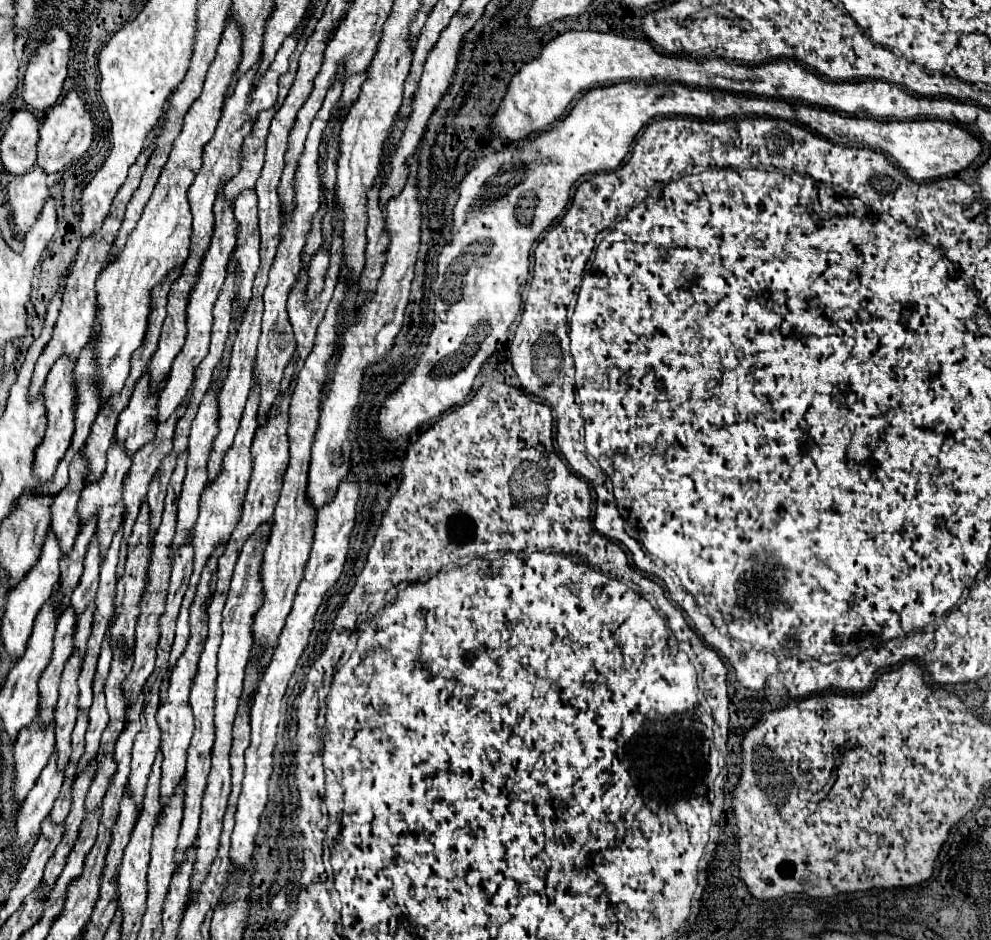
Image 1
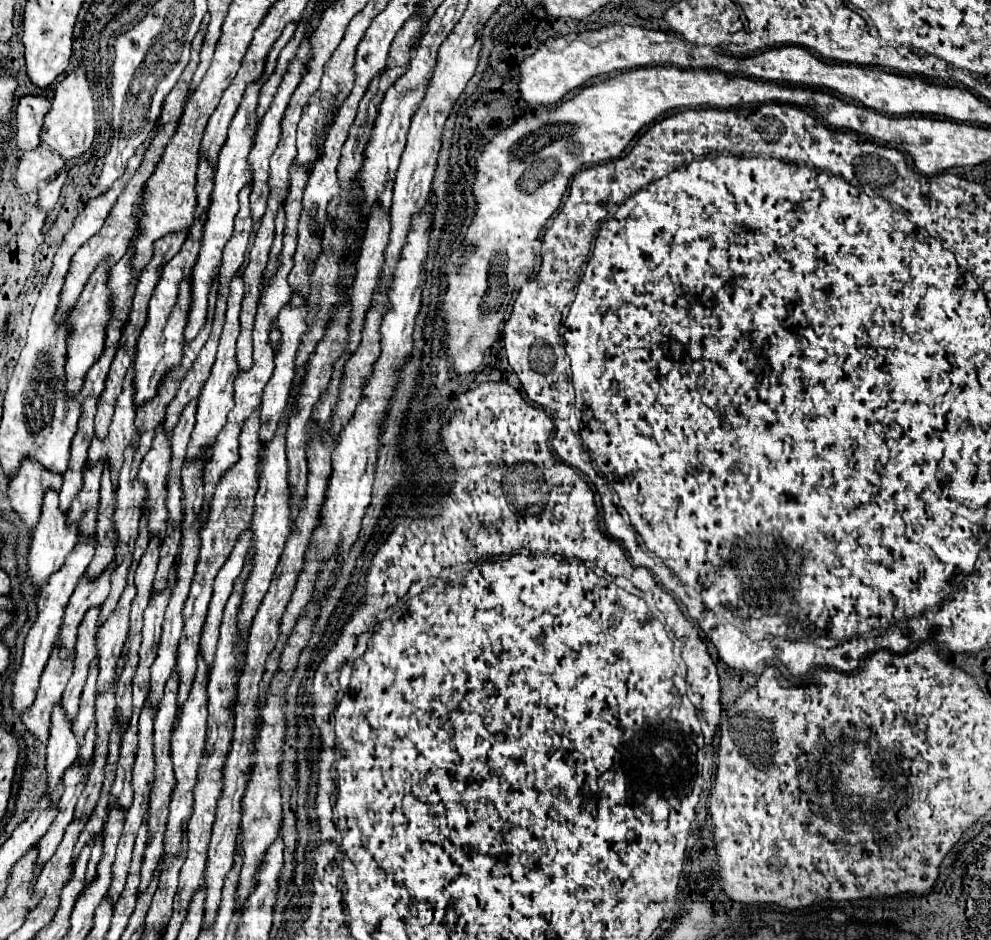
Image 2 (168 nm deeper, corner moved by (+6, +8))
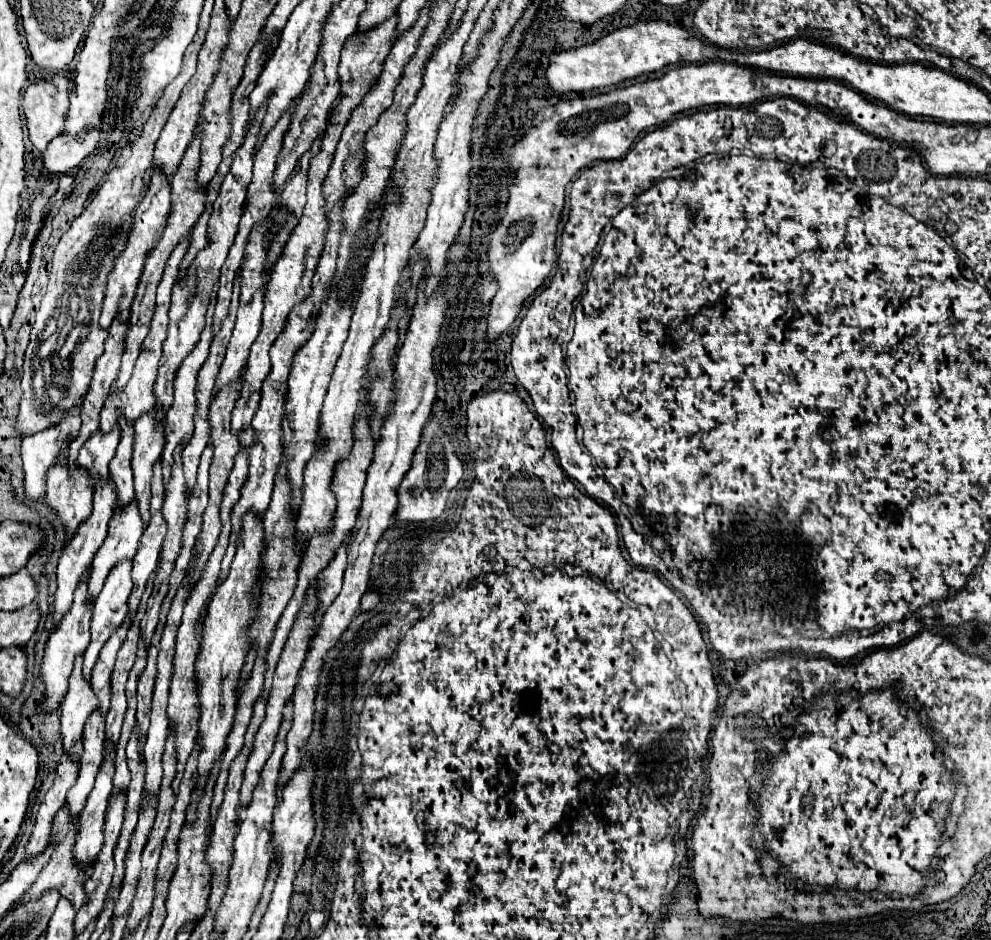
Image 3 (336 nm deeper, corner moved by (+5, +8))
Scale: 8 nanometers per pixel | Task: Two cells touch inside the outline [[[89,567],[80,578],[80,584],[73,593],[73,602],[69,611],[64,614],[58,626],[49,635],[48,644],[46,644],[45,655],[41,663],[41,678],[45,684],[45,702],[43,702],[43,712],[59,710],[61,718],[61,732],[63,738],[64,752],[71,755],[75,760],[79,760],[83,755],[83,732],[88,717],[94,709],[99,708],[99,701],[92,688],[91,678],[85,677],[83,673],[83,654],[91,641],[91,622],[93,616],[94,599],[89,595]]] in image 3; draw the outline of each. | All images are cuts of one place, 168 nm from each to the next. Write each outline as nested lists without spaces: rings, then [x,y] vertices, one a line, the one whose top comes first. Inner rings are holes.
[[[89,567],[80,578],[80,584],[73,593],[73,602],[69,611],[64,614],[58,626],[49,635],[46,644],[45,655],[41,663],[41,678],[45,684],[45,702],[43,702],[43,712],[55,711],[61,705],[64,696],[68,691],[69,680],[75,665],[75,660],[79,655],[83,655],[91,641],[91,622],[93,616],[94,599],[89,595]]]
[[[83,655],[75,660],[68,691],[59,705],[64,752],[79,760],[83,755],[83,732],[88,717],[99,708],[91,678],[83,673]]]

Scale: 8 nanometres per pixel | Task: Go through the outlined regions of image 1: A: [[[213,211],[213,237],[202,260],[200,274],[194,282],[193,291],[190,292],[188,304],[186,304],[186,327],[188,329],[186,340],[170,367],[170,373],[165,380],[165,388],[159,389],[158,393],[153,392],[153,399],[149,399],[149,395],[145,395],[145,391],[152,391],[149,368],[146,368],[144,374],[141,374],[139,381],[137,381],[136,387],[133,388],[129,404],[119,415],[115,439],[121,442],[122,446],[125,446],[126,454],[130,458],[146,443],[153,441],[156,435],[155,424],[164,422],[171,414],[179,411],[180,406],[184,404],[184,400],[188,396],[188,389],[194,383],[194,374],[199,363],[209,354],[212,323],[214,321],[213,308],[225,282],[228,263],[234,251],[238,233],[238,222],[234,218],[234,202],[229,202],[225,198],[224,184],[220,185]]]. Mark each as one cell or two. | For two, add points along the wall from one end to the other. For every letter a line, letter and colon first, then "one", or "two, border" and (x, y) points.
A: two, border (158, 393), (154, 408), (156, 410), (155, 423)

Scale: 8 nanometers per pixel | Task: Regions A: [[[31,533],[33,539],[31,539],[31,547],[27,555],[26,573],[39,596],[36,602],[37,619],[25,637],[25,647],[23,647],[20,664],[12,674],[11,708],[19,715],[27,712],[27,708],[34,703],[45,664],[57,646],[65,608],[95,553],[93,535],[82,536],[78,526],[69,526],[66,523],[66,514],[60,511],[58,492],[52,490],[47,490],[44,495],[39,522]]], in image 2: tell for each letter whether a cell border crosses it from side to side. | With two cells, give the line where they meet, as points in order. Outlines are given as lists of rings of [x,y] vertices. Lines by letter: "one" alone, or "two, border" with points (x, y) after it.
A: two, border (81, 535), (73, 549), (66, 556), (62, 566), (55, 570), (41, 589), (37, 591)

